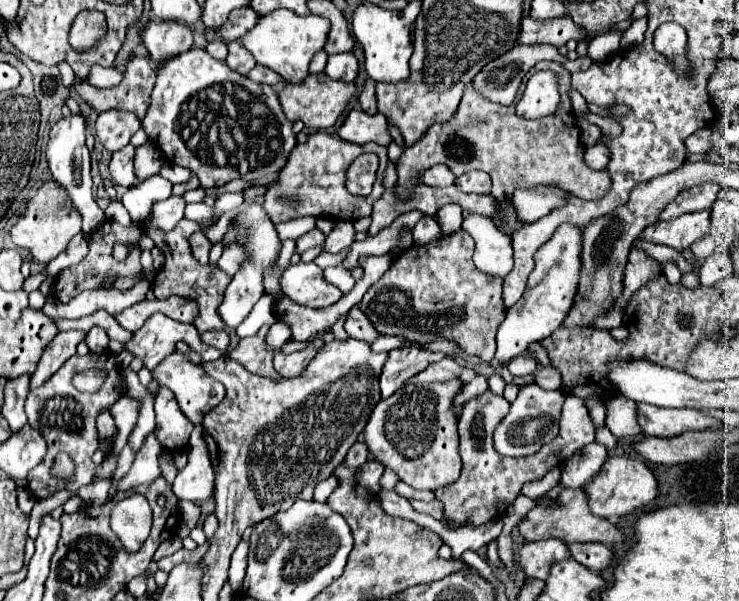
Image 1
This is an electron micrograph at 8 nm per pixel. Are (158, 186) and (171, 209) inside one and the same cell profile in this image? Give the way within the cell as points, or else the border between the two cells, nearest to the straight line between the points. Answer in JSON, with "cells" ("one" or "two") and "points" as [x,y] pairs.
{"cells":"two","points":[[140,225],[144,220],[147,220],[150,217],[150,214],[152,213],[152,206],[155,206],[156,202],[166,201],[172,194]]}

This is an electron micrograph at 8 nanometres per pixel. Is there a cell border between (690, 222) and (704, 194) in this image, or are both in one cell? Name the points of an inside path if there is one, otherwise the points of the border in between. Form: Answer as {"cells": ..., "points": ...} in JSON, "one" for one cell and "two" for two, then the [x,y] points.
{"cells":"two","points":[[658,220],[669,220],[673,217],[684,215],[685,213],[694,213],[697,211],[704,211],[705,209],[710,210]]}

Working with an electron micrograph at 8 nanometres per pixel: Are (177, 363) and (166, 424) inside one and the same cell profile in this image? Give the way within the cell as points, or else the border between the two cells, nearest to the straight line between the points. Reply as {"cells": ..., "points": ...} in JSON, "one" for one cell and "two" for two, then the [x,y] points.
{"cells":"two","points":[[160,386],[166,387],[173,392],[181,411],[194,424]]}

